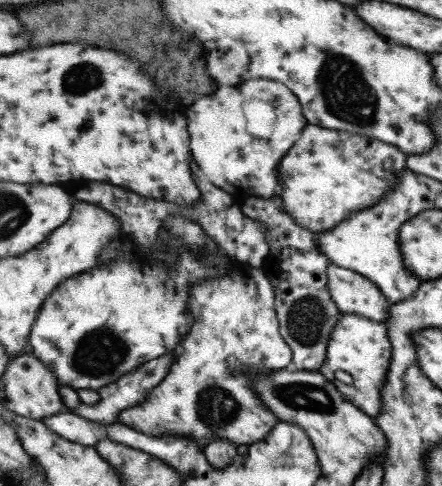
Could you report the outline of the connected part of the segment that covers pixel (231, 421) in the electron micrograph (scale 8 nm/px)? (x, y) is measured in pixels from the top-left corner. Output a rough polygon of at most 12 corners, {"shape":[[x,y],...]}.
{"shape":[[275,285],[191,289],[196,326],[119,423],[259,443],[281,422],[242,374],[293,367]]}

